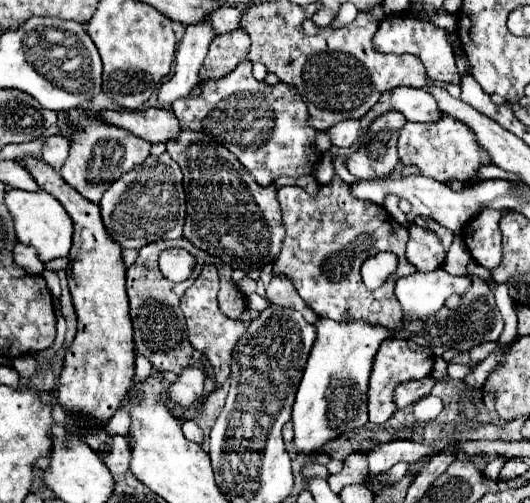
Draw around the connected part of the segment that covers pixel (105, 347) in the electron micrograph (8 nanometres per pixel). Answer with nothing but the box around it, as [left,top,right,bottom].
[18,156,136,426]

